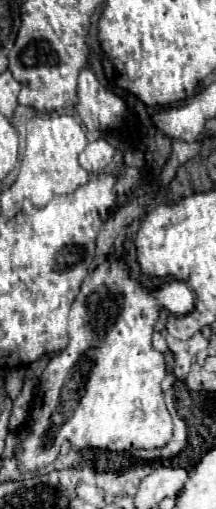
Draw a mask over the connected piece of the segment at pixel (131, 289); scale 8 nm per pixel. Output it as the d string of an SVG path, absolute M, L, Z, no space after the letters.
M108 257L86 275L68 315L68 335L72 343L68 343L68 349L58 357L50 359L39 379L41 392L31 406L32 425L20 443L20 453L16 453L20 471L34 471L50 465L58 457L64 439L68 439L72 447L100 447L118 453L130 449L156 449L170 443L174 425L160 389L166 377L166 363L164 355L152 347L152 331L162 309L172 315L186 315L194 309L194 295L186 283L166 281L160 289L144 289L130 277L130 267L124 259L110 263Z

